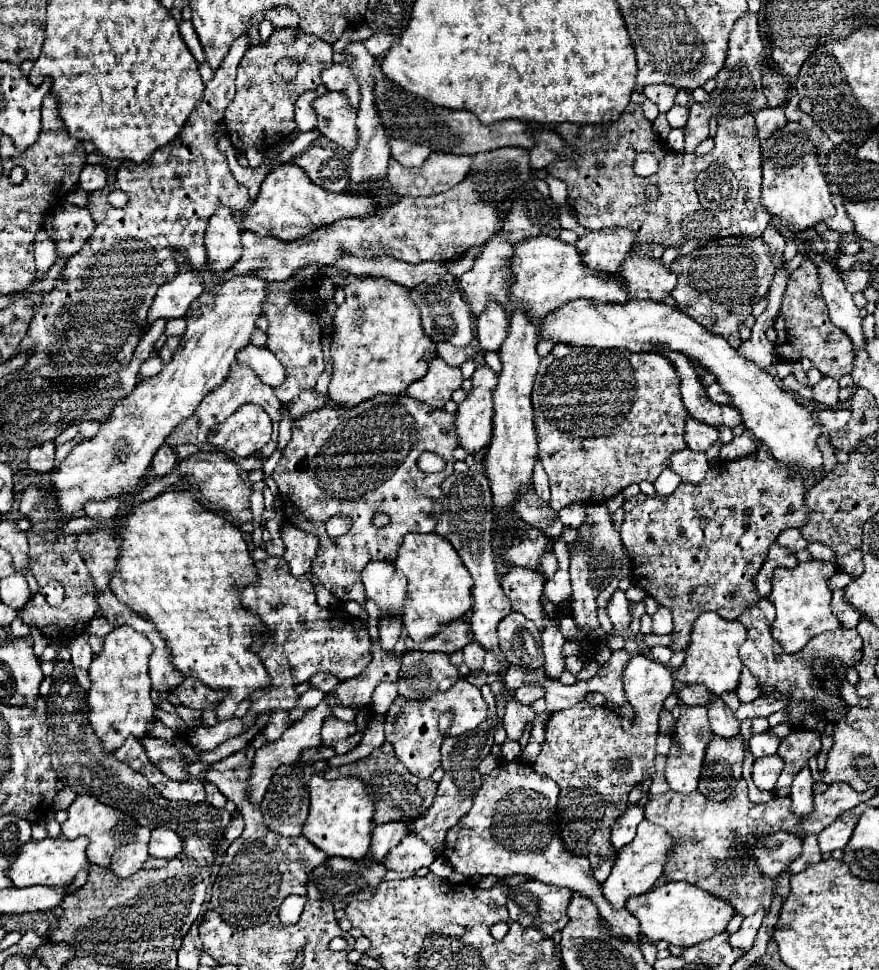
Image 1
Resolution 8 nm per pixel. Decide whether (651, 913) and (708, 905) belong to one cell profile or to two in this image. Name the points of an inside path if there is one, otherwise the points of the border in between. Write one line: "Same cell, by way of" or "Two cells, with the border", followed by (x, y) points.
Same cell, by way of (679, 896)

